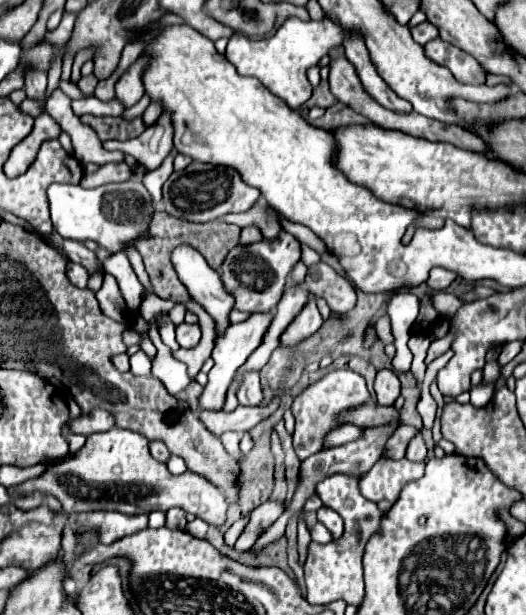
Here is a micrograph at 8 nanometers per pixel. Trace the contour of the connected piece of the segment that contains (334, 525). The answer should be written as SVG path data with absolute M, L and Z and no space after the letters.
M322 506L320 510L318 510L318 522L322 522L330 532L332 532L332 538L334 540L338 540L340 536L342 536L342 518L332 510L332 508L326 508L326 506Z

